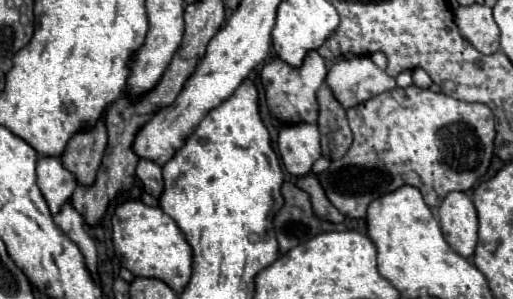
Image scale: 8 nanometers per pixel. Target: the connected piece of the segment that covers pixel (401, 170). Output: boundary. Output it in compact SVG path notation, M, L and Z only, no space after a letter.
M417 86L393 88L377 98L357 104L347 110L349 128L353 132L353 144L347 154L333 160L327 172L317 178L329 198L329 202L349 218L365 218L371 200L391 194L403 184L411 184L421 190L427 206L439 206L439 202L453 190L469 190L479 176L483 176L493 158L493 138L495 120L493 112L485 104L467 104L451 96L437 94L433 90L423 90Z

